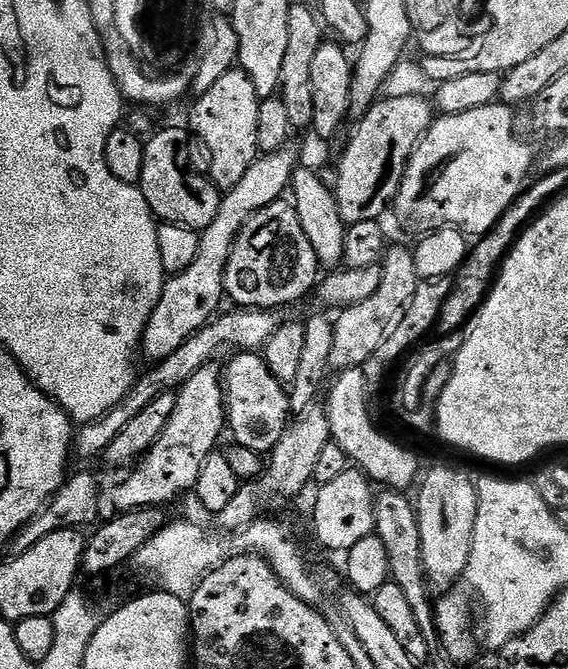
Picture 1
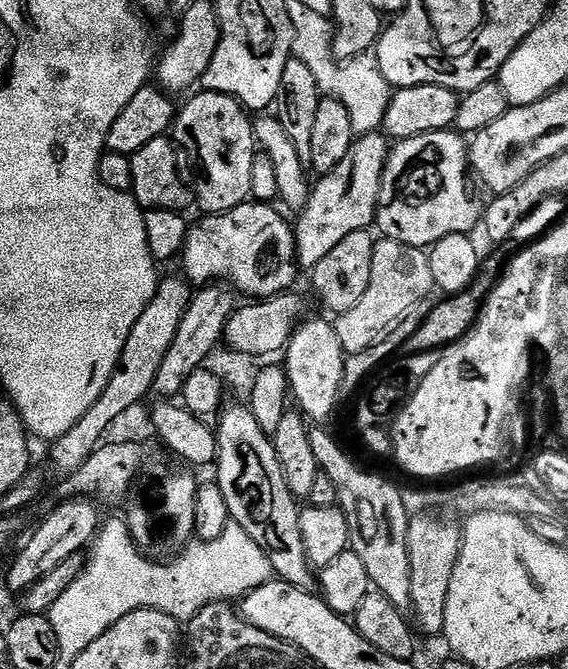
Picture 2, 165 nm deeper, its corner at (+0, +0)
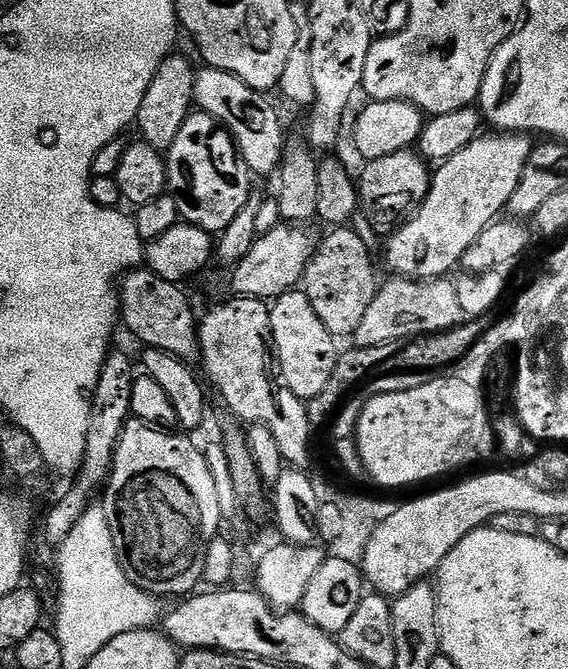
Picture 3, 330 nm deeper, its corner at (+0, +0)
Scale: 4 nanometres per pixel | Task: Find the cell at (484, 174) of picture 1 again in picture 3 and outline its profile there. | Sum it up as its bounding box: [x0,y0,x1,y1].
[358,150,430,234]

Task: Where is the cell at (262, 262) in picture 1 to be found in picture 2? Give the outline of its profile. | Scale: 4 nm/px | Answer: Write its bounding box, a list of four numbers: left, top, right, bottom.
[182,202,298,298]

